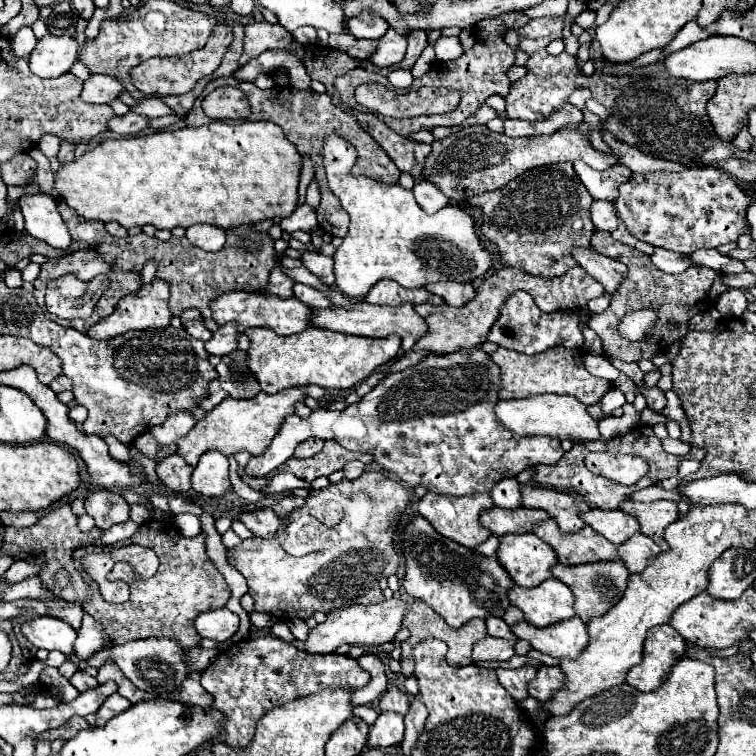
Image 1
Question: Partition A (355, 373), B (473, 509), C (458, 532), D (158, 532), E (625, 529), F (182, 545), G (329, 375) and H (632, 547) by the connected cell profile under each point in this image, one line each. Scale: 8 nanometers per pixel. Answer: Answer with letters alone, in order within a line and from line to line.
A G
B C
D F
E
H

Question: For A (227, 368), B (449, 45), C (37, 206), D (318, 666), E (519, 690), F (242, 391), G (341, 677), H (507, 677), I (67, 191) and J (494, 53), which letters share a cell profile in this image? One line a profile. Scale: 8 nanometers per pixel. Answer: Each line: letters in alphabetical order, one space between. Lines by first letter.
A F
B
C
D G
E H
I
J

